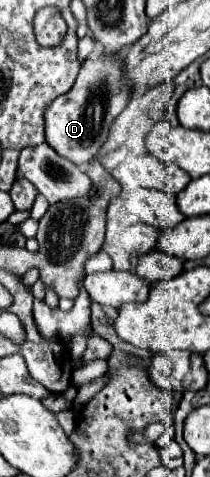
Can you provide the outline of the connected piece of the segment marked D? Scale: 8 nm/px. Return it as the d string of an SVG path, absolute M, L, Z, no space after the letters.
M101 55L97 59L87 59L73 89L57 97L49 105L49 111L45 111L47 143L53 151L75 165L89 163L97 155L99 147L107 139L109 125L129 101L129 95L121 95L121 91L117 91L117 79L121 79L121 71L117 71L117 67L121 67L121 61L117 57Z

